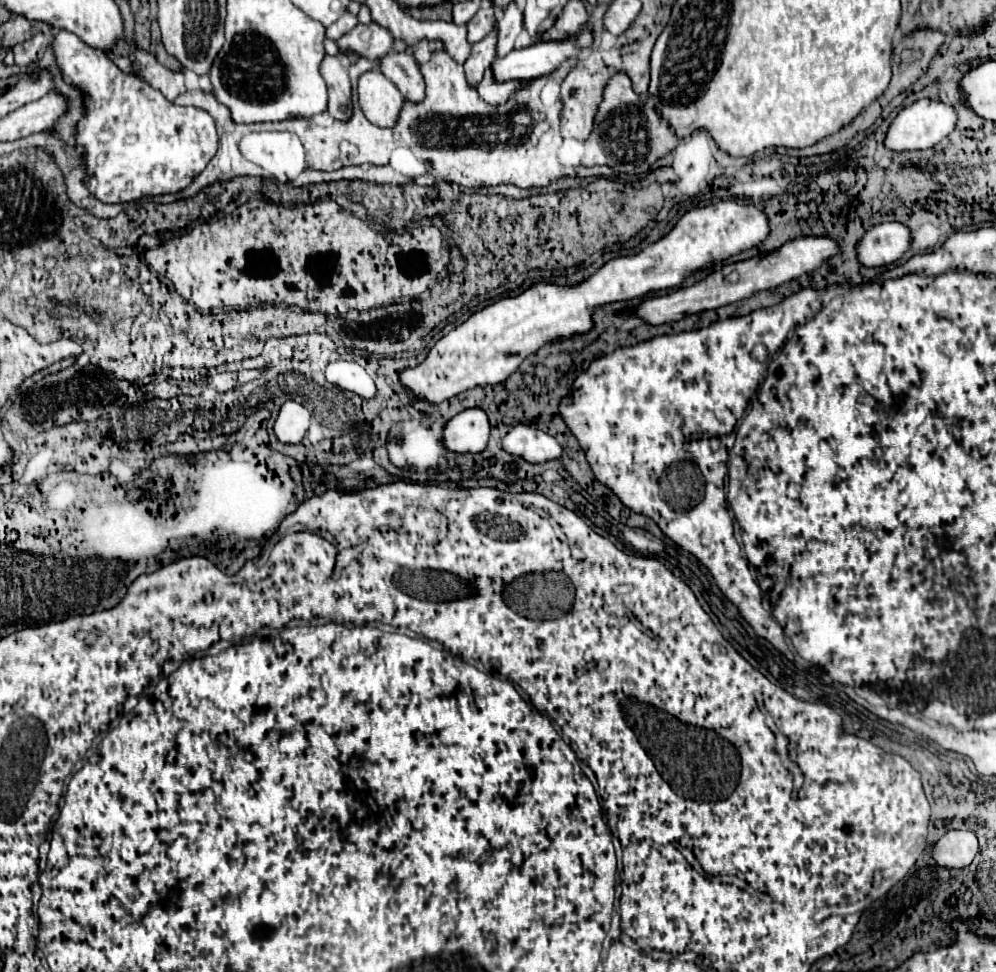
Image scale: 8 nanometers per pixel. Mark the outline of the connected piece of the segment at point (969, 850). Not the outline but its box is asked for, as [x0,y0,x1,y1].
[934,831,978,867]

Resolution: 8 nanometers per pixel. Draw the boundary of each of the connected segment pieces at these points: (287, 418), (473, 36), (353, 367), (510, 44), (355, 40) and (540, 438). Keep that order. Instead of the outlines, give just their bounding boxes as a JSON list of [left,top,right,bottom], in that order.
[[274,401,310,445],[468,3,496,43],[326,361,376,399],[496,3,522,57],[336,21,398,59],[502,425,562,463]]

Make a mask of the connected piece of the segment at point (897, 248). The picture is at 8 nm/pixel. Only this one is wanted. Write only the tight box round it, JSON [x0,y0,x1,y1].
[856,223,910,267]

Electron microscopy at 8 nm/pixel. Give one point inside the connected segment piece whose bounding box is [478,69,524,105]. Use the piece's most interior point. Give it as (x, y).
(492, 92)

